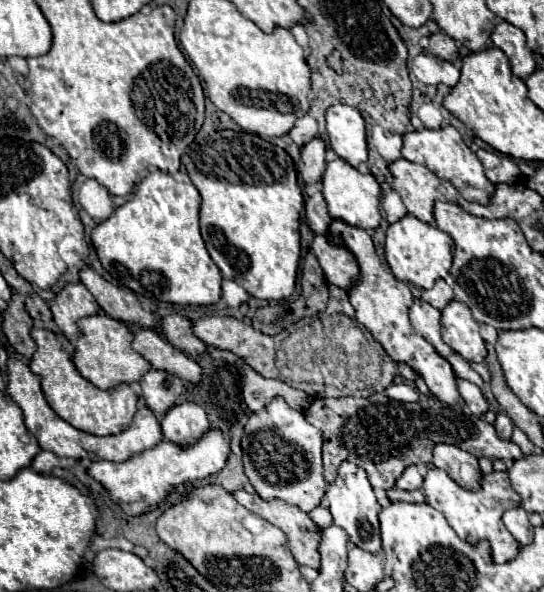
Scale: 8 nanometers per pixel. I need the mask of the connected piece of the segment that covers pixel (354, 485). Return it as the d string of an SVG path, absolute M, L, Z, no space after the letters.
M342 462L340 470L338 470L338 478L334 484L330 484L326 498L330 502L330 514L332 514L334 524L340 526L342 530L346 530L348 540L354 546L358 546L370 554L382 552L380 524L378 524L378 512L382 508L380 508L380 504L374 496L374 490L368 482L368 474L362 468L358 468L356 464L350 464L350 462Z

